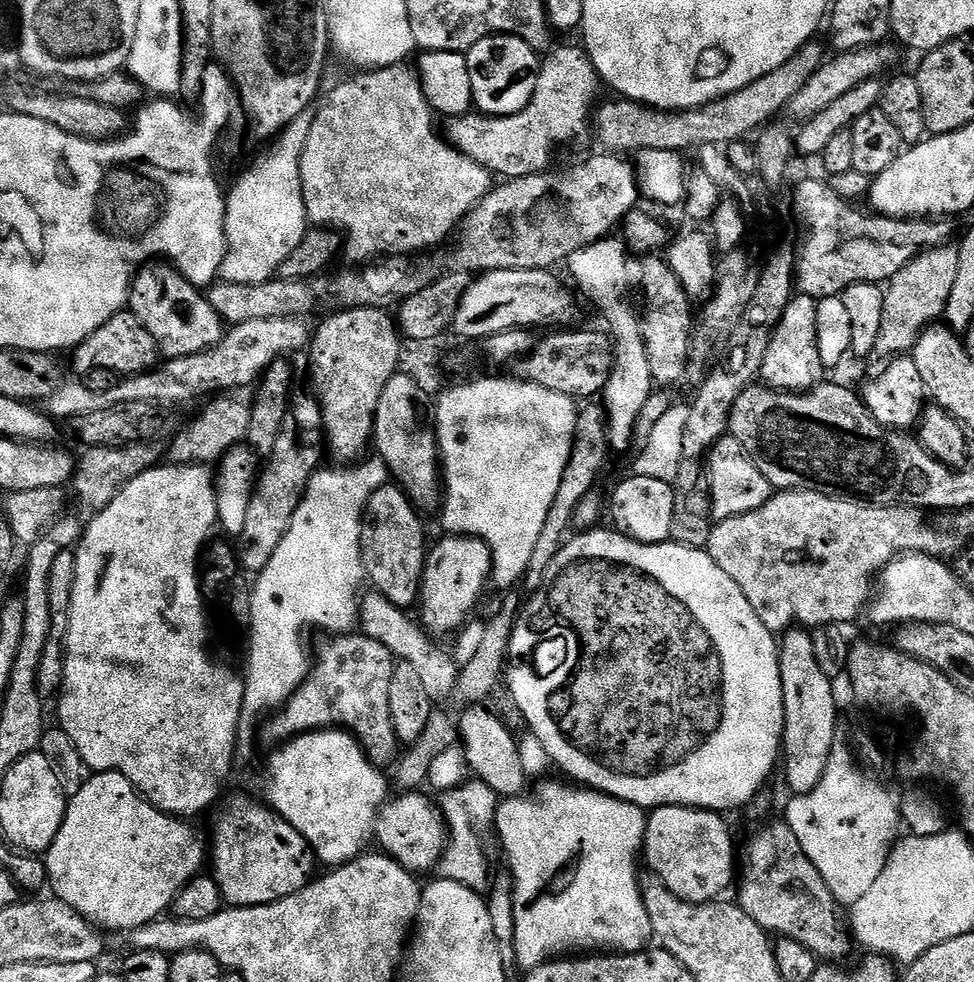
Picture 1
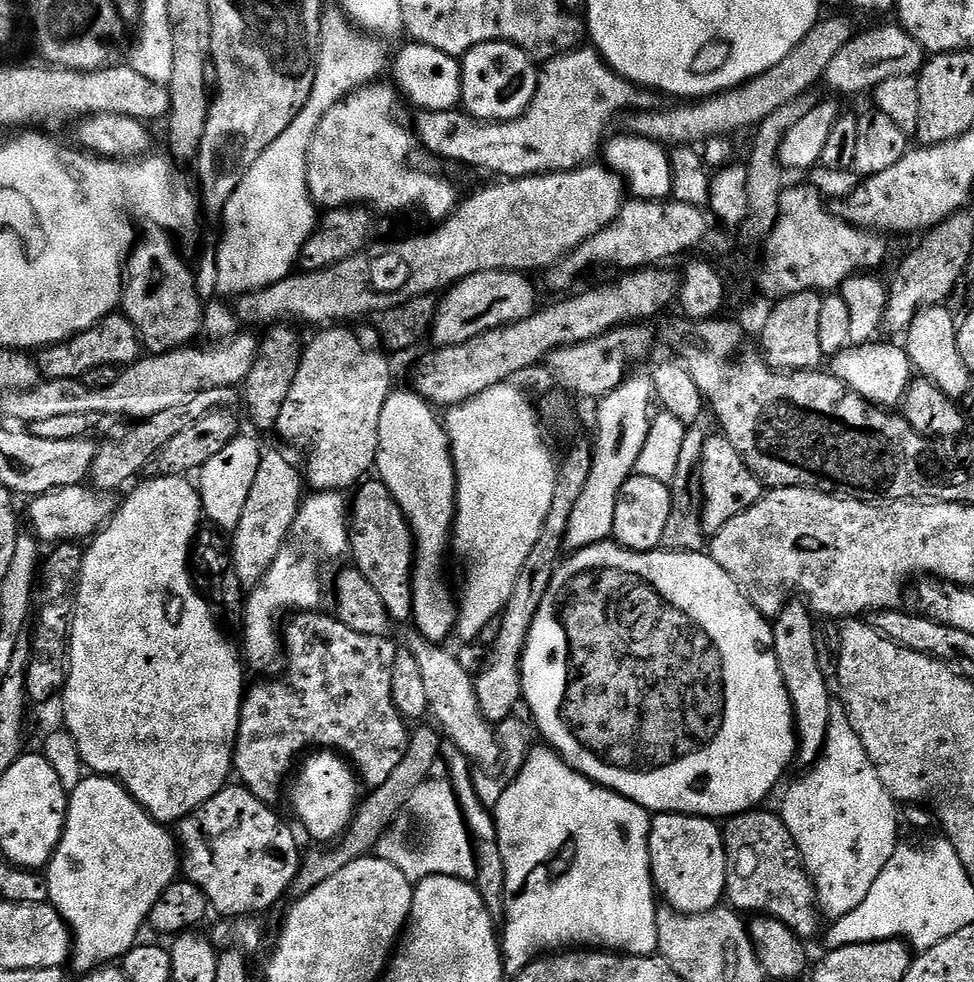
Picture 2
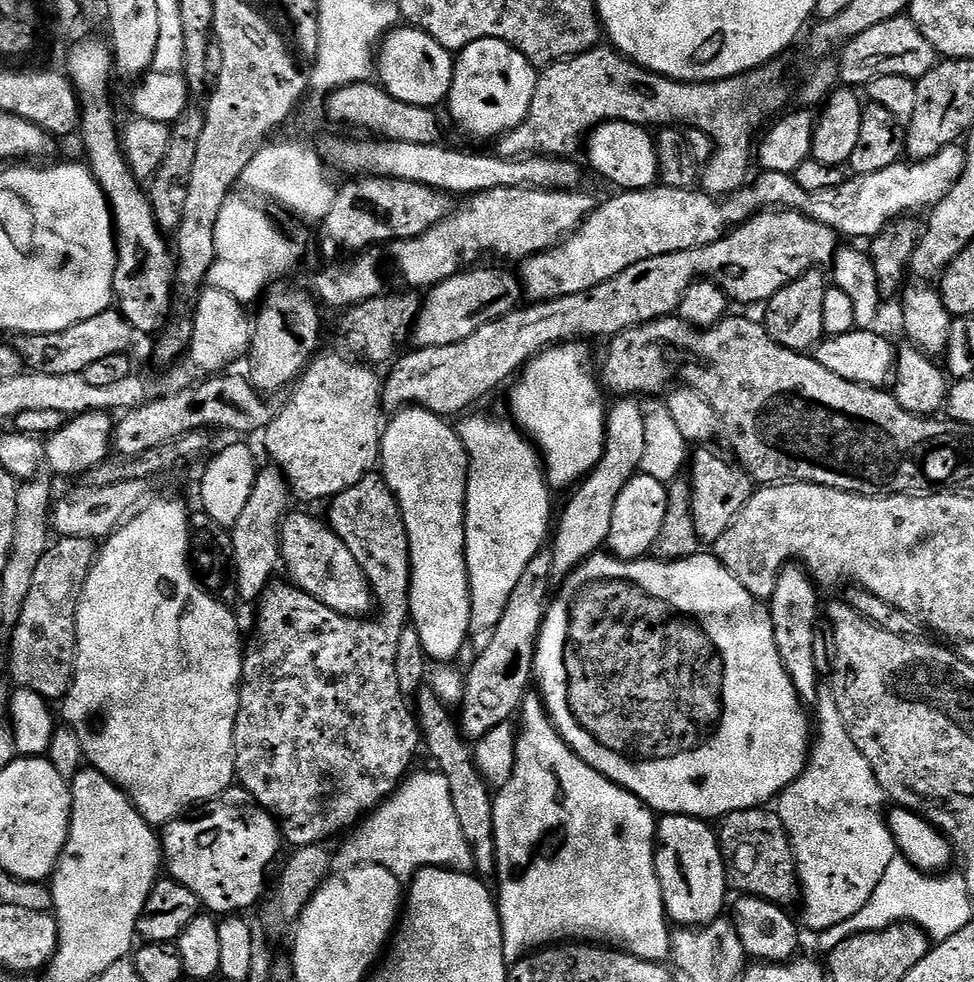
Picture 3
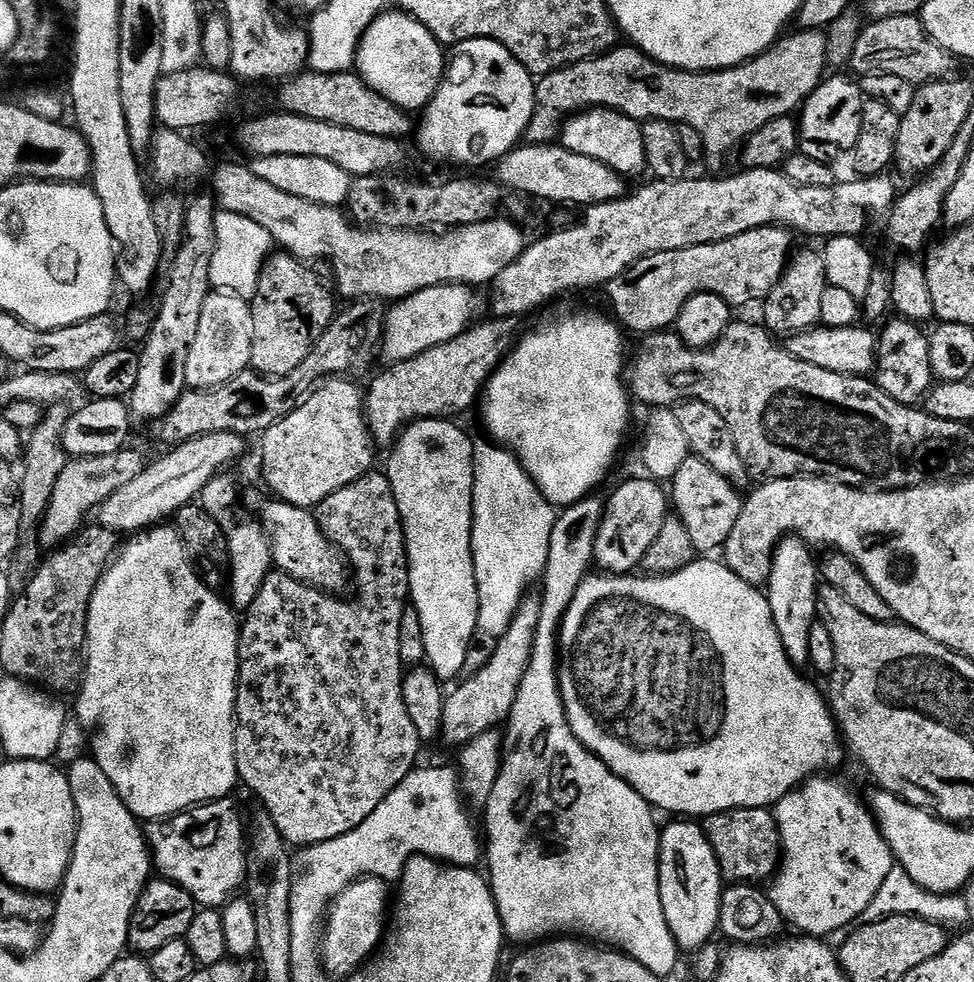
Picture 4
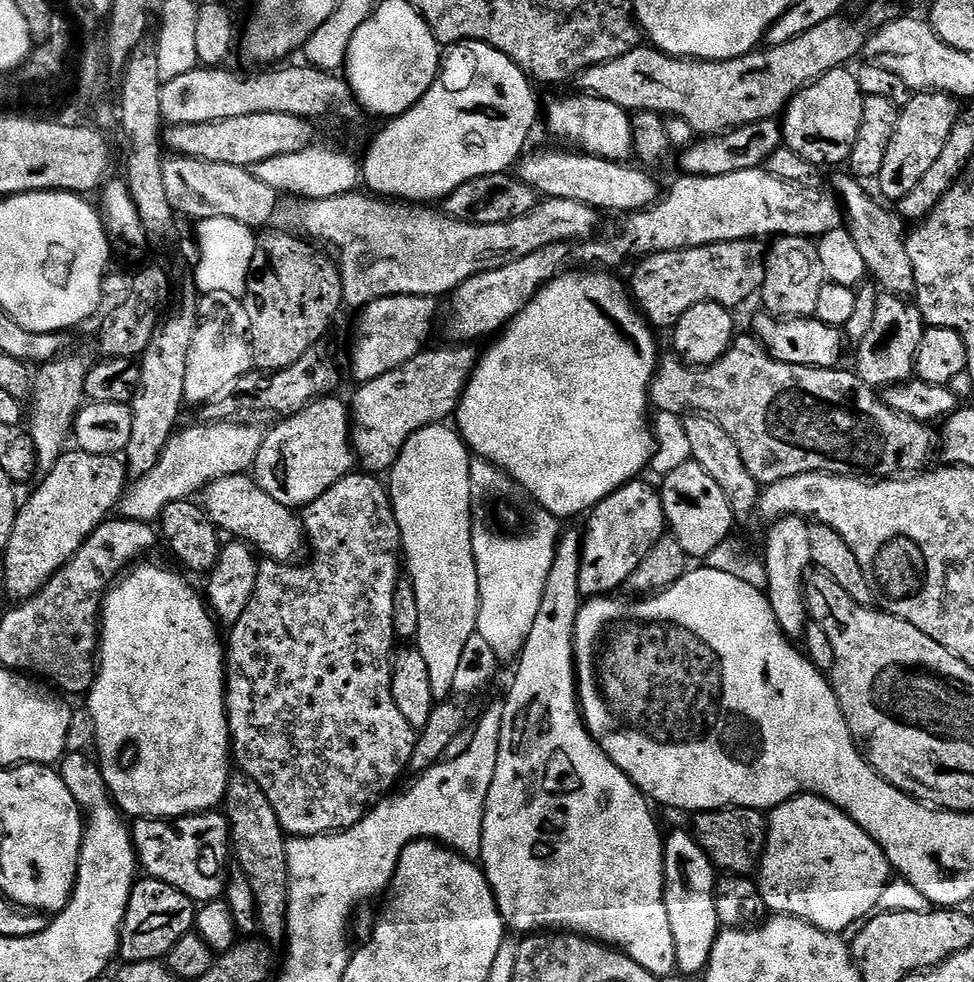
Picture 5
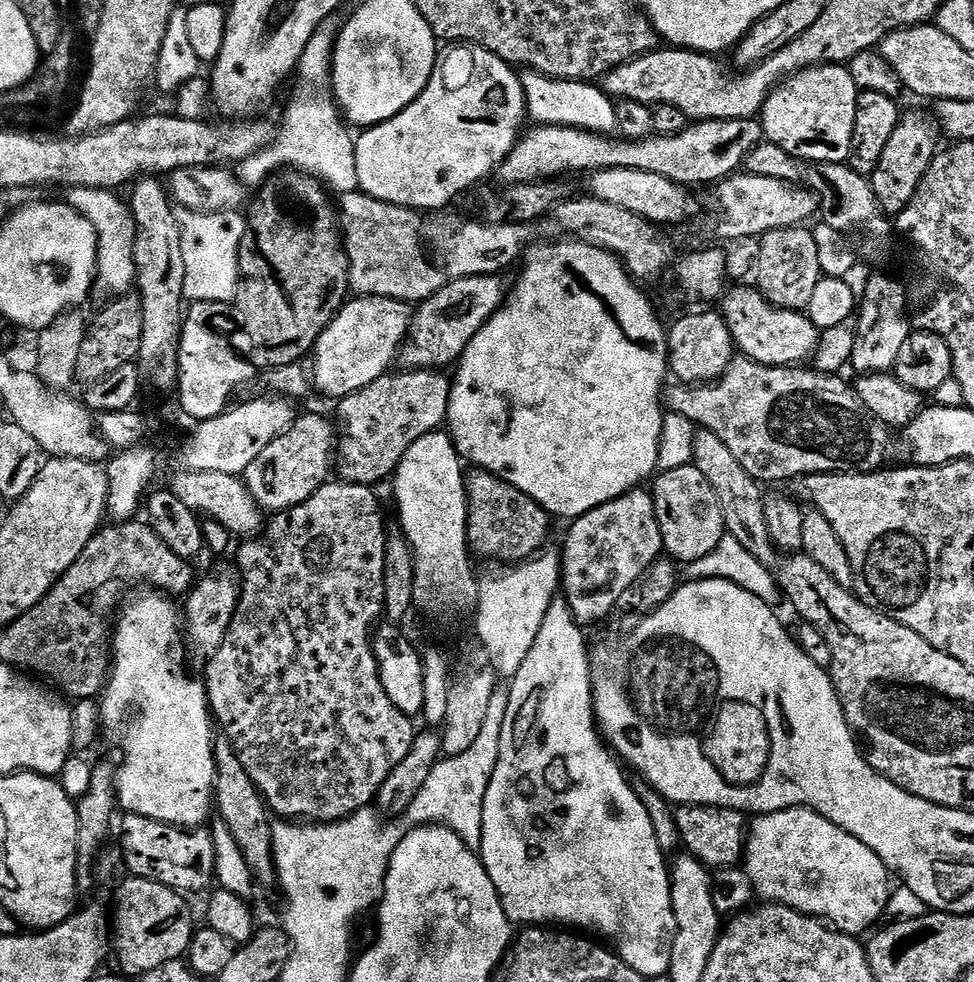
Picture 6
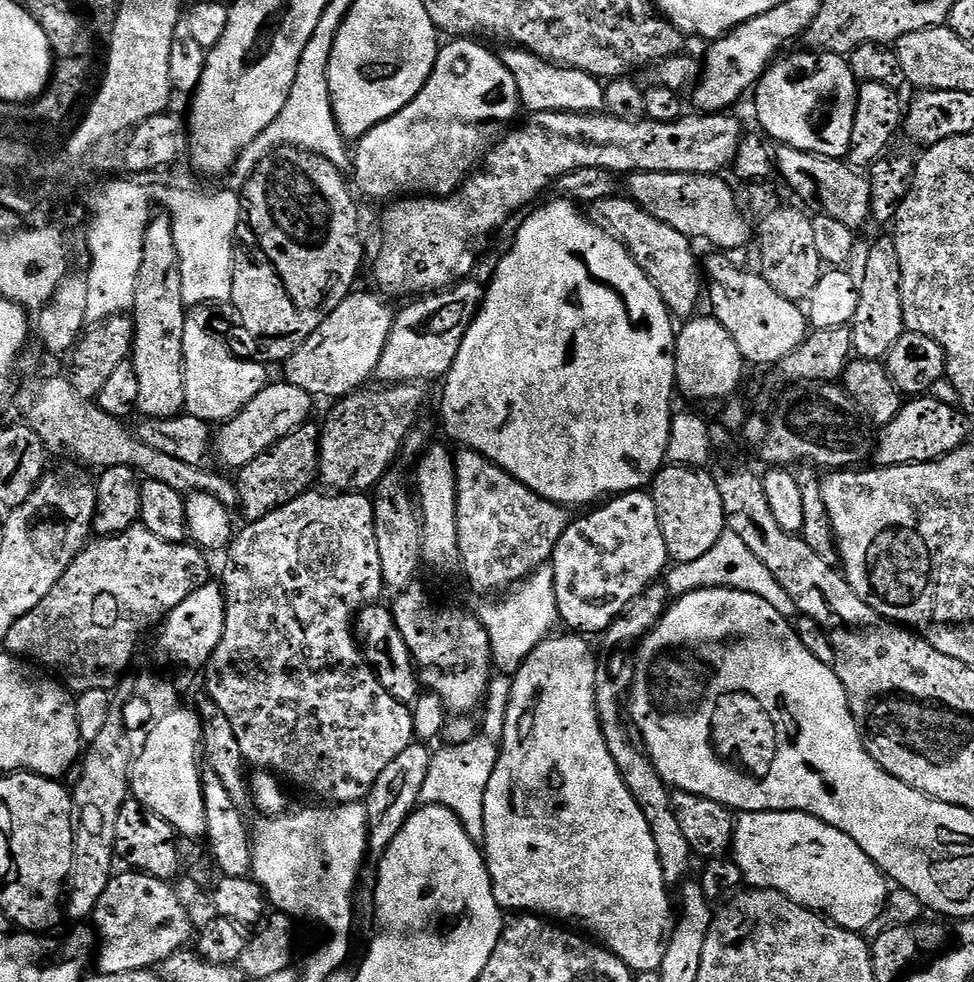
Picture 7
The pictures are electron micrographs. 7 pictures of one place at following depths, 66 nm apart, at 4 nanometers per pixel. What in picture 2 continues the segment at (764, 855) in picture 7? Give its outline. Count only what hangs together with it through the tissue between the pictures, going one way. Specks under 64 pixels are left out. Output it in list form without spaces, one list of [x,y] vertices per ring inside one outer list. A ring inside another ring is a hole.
[[[838,698],[830,702],[830,724],[820,757],[805,772],[808,773],[801,780],[796,780],[789,786],[784,801],[778,807],[778,815],[784,821],[786,830],[790,830],[804,860],[804,868],[816,887],[816,902],[821,913],[829,921],[833,921],[862,906],[866,894],[870,894],[870,886],[874,886],[878,874],[882,874],[886,862],[890,862],[898,843],[896,831],[901,824],[898,819],[898,804],[888,793],[886,786],[882,786],[882,778],[878,778],[878,770],[874,762],[870,762],[870,754],[866,754],[862,738],[854,734],[854,726],[850,726],[850,718],[846,718],[844,703]]]

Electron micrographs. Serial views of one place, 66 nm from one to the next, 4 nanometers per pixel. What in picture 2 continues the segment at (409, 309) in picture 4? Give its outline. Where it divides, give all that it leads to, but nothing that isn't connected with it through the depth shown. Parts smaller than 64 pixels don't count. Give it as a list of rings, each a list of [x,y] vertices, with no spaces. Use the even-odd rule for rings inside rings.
[[[490,270],[470,274],[466,278],[456,281],[451,288],[443,293],[442,299],[436,306],[436,319],[430,329],[431,339],[436,339],[437,345],[461,344],[478,334],[484,334],[494,328],[500,328],[503,324],[512,324],[515,320],[529,316],[538,307],[536,301],[536,288],[528,281],[529,277],[523,272],[503,272],[502,270]]]

